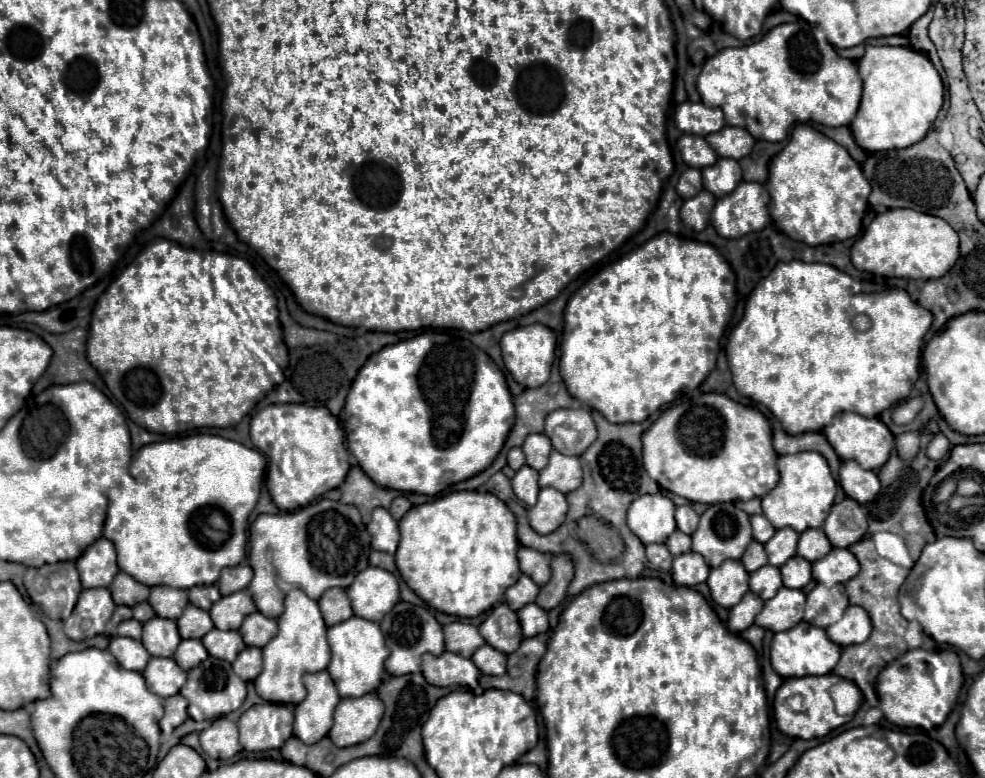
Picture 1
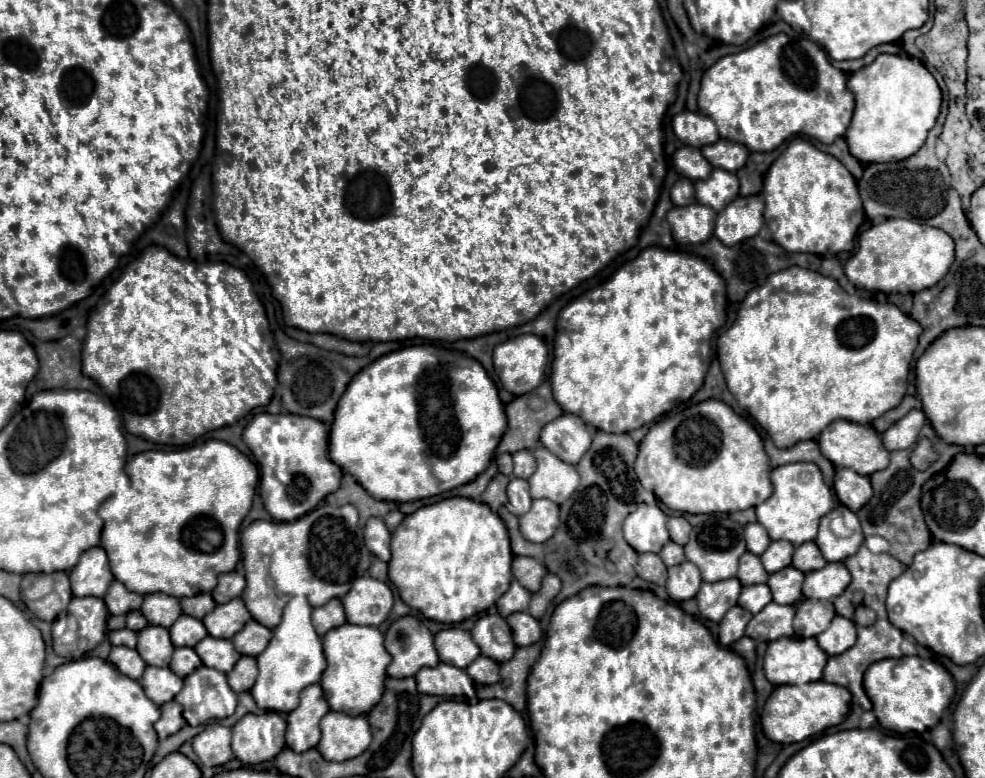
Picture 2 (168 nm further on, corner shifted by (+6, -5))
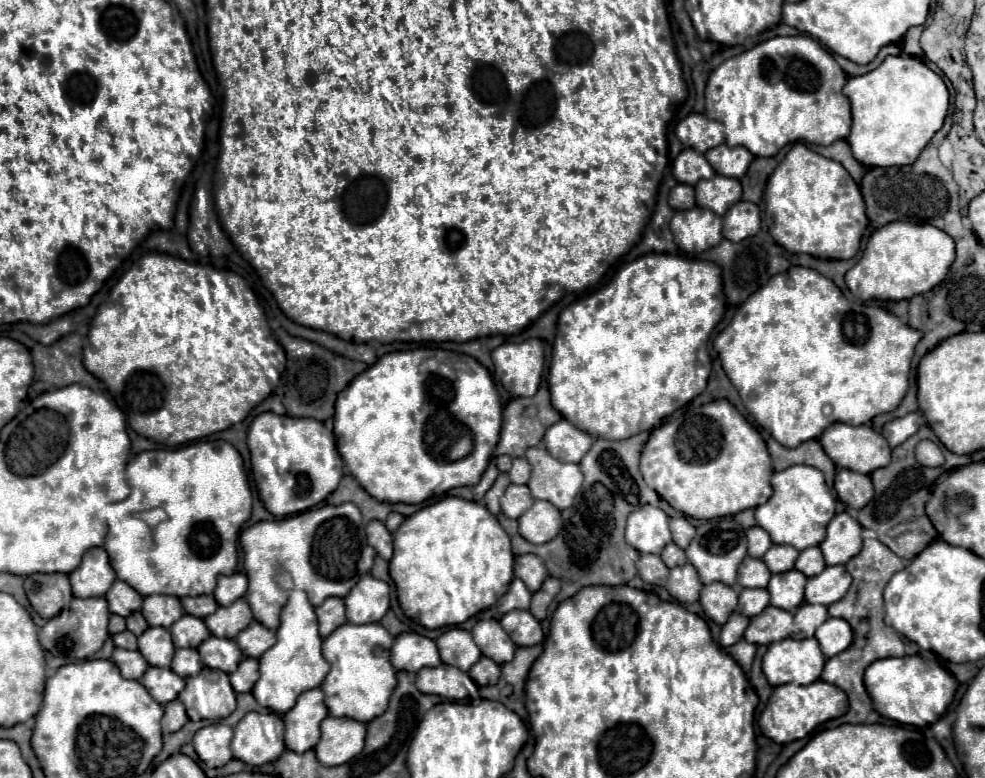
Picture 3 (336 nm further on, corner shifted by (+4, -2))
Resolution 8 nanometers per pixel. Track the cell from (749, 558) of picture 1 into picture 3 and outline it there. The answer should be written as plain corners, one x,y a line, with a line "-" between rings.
747,556
737,572
737,584
743,588
767,588
767,580
771,578
769,568
759,558

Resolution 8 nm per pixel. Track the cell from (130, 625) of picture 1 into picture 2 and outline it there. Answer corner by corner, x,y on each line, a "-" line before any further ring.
125,627
125,629
117,629
117,631
111,631
111,633
109,633
109,641
111,641
113,645
135,647
135,643
137,643
137,635
135,635
135,631
129,631
129,629

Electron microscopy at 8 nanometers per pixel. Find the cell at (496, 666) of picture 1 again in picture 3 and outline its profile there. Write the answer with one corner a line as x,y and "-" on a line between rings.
481,658
475,666
471,666
469,676
475,684
479,686
487,686
487,684
497,684
499,676
501,676
501,666
495,664
491,658

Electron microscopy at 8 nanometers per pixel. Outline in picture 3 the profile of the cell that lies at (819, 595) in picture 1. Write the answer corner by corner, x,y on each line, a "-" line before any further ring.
801,604
793,612
793,634
791,638
803,640
803,638
813,638
815,630
829,618
827,608
821,604

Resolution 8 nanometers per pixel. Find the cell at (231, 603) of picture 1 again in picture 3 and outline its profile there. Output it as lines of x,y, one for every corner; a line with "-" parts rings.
239,598
231,606
219,606
211,616
205,618
207,628
213,636
219,638
235,638
247,624
251,624
253,614
245,598

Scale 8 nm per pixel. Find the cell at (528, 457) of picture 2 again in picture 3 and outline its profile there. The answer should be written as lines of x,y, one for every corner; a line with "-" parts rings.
515,458
513,460
513,468
509,470
509,478
513,484
527,484
531,474
531,466
527,464
525,458

